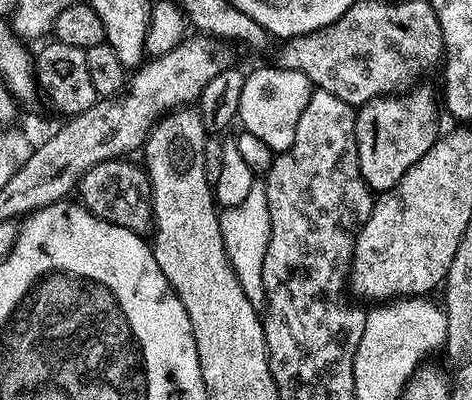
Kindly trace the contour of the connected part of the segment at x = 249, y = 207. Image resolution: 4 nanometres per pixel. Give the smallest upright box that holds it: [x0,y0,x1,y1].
[219,180,271,311]

